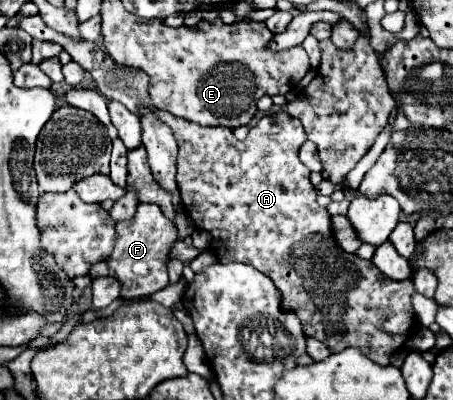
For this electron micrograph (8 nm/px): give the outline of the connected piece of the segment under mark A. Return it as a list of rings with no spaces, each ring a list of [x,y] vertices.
[[[29,16],[21,20],[21,28],[35,40],[61,44],[63,50],[69,52],[77,64],[81,64],[87,72],[91,72],[99,92],[107,100],[121,102],[123,106],[127,106],[127,110],[131,110],[137,116],[141,116],[139,106],[145,106],[151,114],[155,114],[161,122],[165,122],[173,130],[173,136],[179,144],[177,184],[181,190],[183,210],[189,214],[189,218],[195,222],[199,230],[205,230],[207,234],[211,234],[213,240],[217,240],[211,244],[211,250],[221,264],[243,262],[267,274],[283,294],[283,308],[291,308],[293,312],[297,312],[305,328],[305,334],[309,338],[317,338],[323,344],[327,344],[331,352],[341,352],[353,346],[363,350],[363,354],[373,362],[377,362],[379,366],[391,364],[393,352],[403,348],[415,330],[415,312],[411,304],[413,282],[411,280],[393,282],[391,278],[385,278],[385,274],[381,274],[381,270],[371,260],[361,260],[357,254],[341,250],[341,246],[333,236],[331,214],[317,204],[315,188],[309,182],[311,172],[301,164],[297,156],[299,146],[307,140],[305,130],[301,122],[297,122],[297,118],[289,116],[287,112],[273,112],[271,116],[261,118],[257,126],[249,130],[245,140],[237,140],[233,136],[233,130],[225,126],[203,128],[197,126],[195,122],[157,110],[149,98],[151,78],[143,70],[113,62],[113,58],[109,58],[109,54],[105,54],[97,44],[95,44],[95,62],[89,62],[93,46],[87,40],[69,38],[45,26],[45,22],[41,22],[39,16]]]

